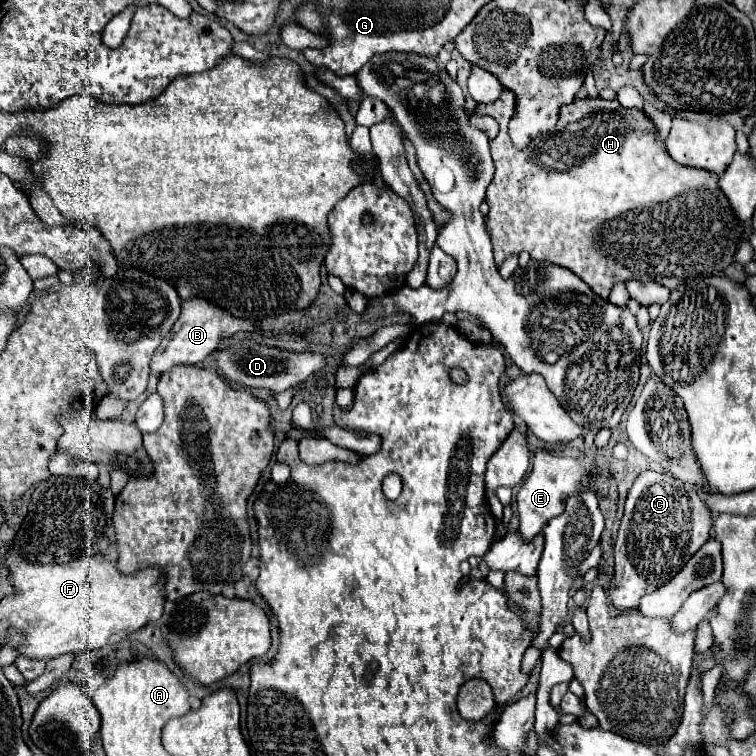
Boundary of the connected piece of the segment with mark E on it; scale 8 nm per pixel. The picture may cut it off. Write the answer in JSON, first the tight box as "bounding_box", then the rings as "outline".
{"bounding_box":[516,449,610,543],"outline":[[[600,449],[586,451],[578,459],[556,457],[556,455],[550,455],[546,451],[536,451],[534,463],[532,463],[532,473],[524,481],[524,485],[520,487],[518,497],[516,497],[518,515],[520,515],[518,533],[522,535],[522,541],[530,543],[552,517],[560,515],[564,511],[564,499],[568,495],[572,495],[578,485],[580,487],[588,487],[590,485],[592,489],[596,489],[598,495],[606,495],[608,479],[610,479],[608,463],[606,463],[606,457],[604,457],[604,453]]]}

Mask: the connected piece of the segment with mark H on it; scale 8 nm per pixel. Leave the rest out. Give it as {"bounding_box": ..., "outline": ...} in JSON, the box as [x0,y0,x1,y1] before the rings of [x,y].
{"bounding_box":[470,91,744,299],"outline":[[[504,91],[502,97],[496,103],[478,105],[474,111],[470,111],[470,115],[488,115],[488,117],[494,117],[500,123],[498,137],[494,141],[490,141],[490,153],[492,153],[492,159],[494,159],[494,165],[496,165],[496,177],[492,179],[492,183],[490,183],[490,187],[486,191],[486,203],[490,205],[490,211],[486,215],[486,231],[488,231],[488,235],[492,239],[494,259],[496,259],[498,267],[510,255],[520,255],[522,251],[528,251],[532,261],[556,263],[558,267],[570,269],[596,295],[608,299],[608,295],[610,295],[610,291],[612,291],[612,287],[616,283],[626,283],[626,281],[632,281],[632,279],[636,279],[636,281],[656,281],[656,283],[660,283],[660,285],[664,285],[664,287],[668,287],[672,291],[672,289],[684,285],[688,279],[694,279],[694,277],[716,277],[732,263],[736,245],[744,237],[744,229],[736,221],[732,209],[728,207],[728,201],[726,201],[724,193],[718,187],[718,175],[714,175],[710,171],[704,171],[704,169],[692,169],[692,167],[678,165],[668,155],[666,147],[656,143],[654,125],[646,119],[646,115],[642,111],[624,109],[618,101],[604,101],[600,97],[576,99],[570,105],[560,107],[558,123],[554,127],[556,131],[550,131],[546,135],[540,135],[540,137],[532,139],[526,149],[514,147],[514,143],[512,143],[512,139],[508,135],[508,123],[514,117],[514,111],[516,111],[516,95],[512,95],[512,91]]]}

